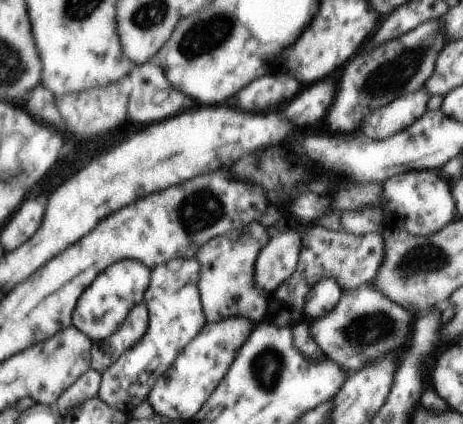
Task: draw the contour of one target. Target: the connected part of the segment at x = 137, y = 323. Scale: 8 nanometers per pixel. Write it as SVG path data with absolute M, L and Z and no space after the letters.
M146 303L137 305L119 330L105 341L94 341L92 368L103 374L127 351L135 349L149 330L150 314Z

